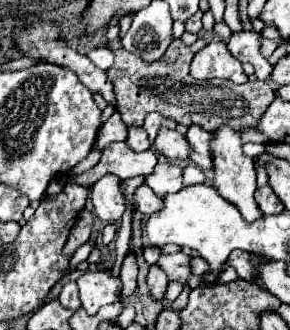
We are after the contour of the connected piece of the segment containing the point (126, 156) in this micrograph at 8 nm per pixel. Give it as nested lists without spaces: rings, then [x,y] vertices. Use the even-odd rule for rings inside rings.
[[[111,143],[103,149],[101,161],[85,173],[87,185],[93,185],[107,173],[117,175],[119,179],[129,179],[135,175],[151,175],[157,165],[157,155],[153,151],[131,151],[127,143]]]

